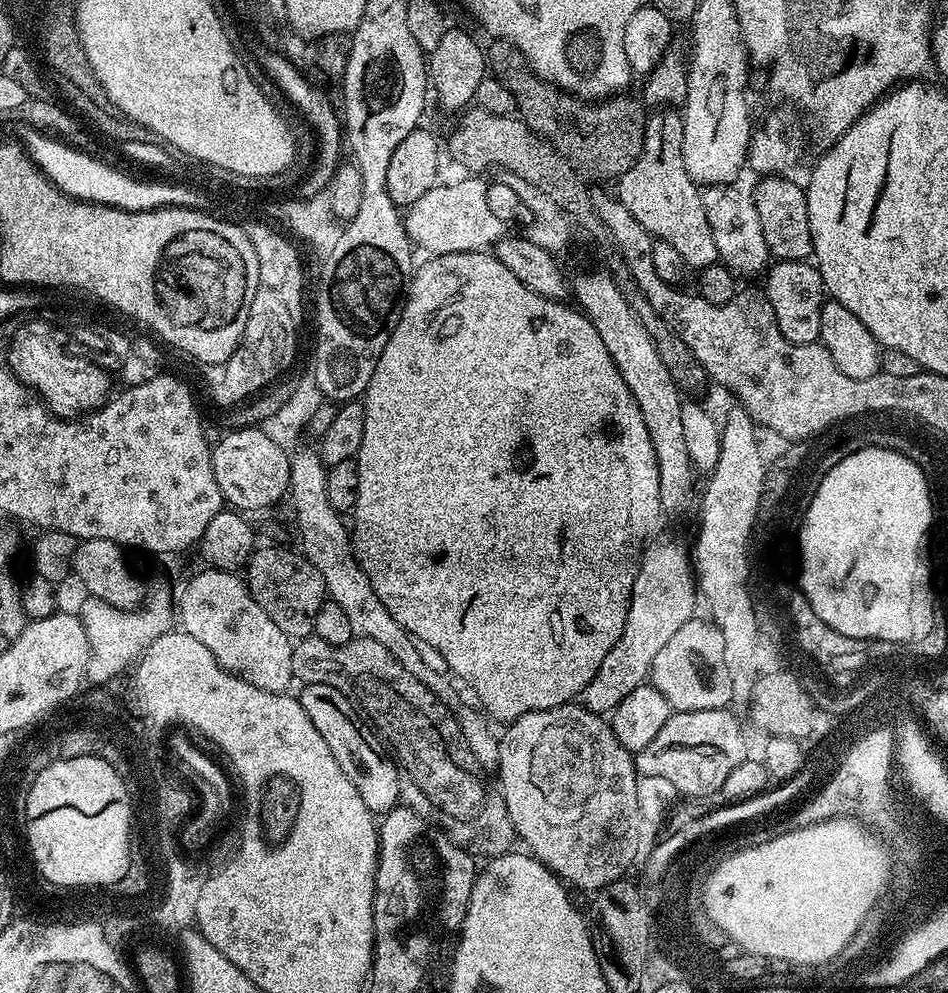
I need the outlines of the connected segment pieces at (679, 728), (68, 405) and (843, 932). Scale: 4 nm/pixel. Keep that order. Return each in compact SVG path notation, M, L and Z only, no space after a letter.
M728 708L673 712L654 740L635 753L637 773L666 778L680 794L715 793L727 775L746 758L744 732L736 720L739 720L737 713Z
M32 320L29 324L22 325L12 336L6 364L27 388L40 397L51 415L79 418L101 408L109 399L108 376L103 367L88 370L88 363L93 359L91 355L74 354L74 358L62 356L60 336L63 332L63 327L47 324L44 320Z
M846 815L824 820L819 824L806 825L804 829L794 829L773 840L762 842L761 845L742 849L736 860L726 861L724 868L717 870L716 876L712 876L712 884L708 884L708 912L716 916L716 924L720 924L720 928L732 932L732 936L736 936L740 944L748 944L748 948L756 948L756 952L768 952L768 956L779 958L786 956L790 963L793 960L821 960L827 965L844 947L845 950L851 945L863 918L875 906L872 900L876 898L876 892L884 888L884 876L888 876L888 860L884 860L884 848L880 848L880 845L882 844L876 841L873 833L865 828L859 819Z

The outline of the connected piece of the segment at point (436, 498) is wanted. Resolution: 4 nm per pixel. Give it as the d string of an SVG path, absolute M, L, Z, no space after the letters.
M487 251L442 254L425 260L425 264L421 268L419 265L412 273L412 282L408 286L408 295L404 302L404 309L400 312L398 326L394 326L362 397L366 427L362 430L362 446L354 458L358 466L358 498L350 516L352 548L356 551L360 568L366 574L366 578L370 578L370 586L374 586L374 594L378 594L382 606L386 606L386 610L394 614L394 618L403 626L404 631L416 640L426 642L426 646L434 646L434 650L442 654L447 671L453 677L461 676L476 691L476 696L480 699L479 707L493 721L511 722L527 712L557 708L575 701L598 673L598 668L602 665L606 654L609 654L611 648L618 642L623 627L626 626L641 551L649 539L648 531L651 530L656 515L661 515L662 512L658 494L658 462L654 458L654 446L650 446L650 434L646 430L646 422L642 422L642 410L638 410L638 402L634 402L634 394L630 394L630 386L622 382L622 374L618 374L618 366L614 366L614 358L610 358L610 350L606 350L602 338L598 338L598 330L594 330L594 326L583 312L575 307L567 308L569 306L567 303L536 294L534 290L530 290L530 286L518 282L518 278L514 278L514 274L510 274L510 270L506 270L506 266L498 262L496 255L489 254Z

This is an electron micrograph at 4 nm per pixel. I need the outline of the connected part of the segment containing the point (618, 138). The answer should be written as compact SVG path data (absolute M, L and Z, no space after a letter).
M493 39L492 45L486 48L486 64L491 75L501 80L507 87L512 84L510 94L514 98L520 96L516 103L516 112L521 120L528 125L534 133L544 132L548 140L556 140L556 148L576 164L576 168L584 168L588 176L612 176L612 172L620 172L620 168L628 168L632 160L636 160L636 152L642 154L644 145L644 125L646 123L646 112L639 99L631 100L628 94L620 94L615 98L604 98L599 103L572 104L568 96L560 96L560 92L552 92L548 84L536 84L532 76L528 76L528 68L524 68L524 60L520 60L520 52L509 40Z

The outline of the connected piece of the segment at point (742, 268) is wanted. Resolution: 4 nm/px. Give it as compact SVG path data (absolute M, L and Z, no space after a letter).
M714 184L703 189L703 209L710 225L715 248L718 250L719 263L735 277L752 276L767 267L770 257L762 226L759 225L757 207L751 195L736 184Z

